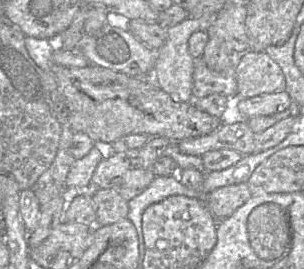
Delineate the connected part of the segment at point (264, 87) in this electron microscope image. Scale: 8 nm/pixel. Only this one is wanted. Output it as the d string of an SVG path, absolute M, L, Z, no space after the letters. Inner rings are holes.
M247 50L237 56L235 74L237 98L250 98L285 90L283 71L265 51Z

